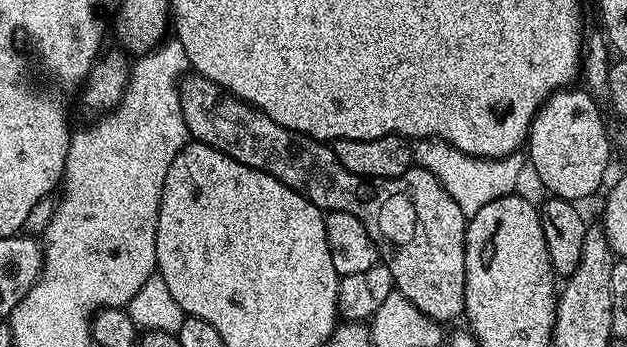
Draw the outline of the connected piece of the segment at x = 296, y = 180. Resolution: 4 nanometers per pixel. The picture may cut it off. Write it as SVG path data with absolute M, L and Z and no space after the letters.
M188 74L182 80L179 100L187 134L194 142L209 145L237 163L249 165L249 169L269 173L269 177L281 181L289 189L301 193L301 197L313 201L313 205L317 205L324 213L353 213L353 217L357 217L357 221L361 221L361 225L369 229L369 237L373 237L382 266L389 269L394 290L403 294L421 313L428 315L440 325L446 325L450 319L463 315L468 216L461 213L461 205L457 205L457 201L453 201L449 193L445 193L445 189L437 181L437 177L433 177L433 173L412 165L405 173L401 173L401 177L362 179L359 175L349 173L349 169L345 169L345 165L337 161L334 146L285 129L285 125L277 125L273 117L258 111L244 99L231 95L225 88L218 87L204 75Z

